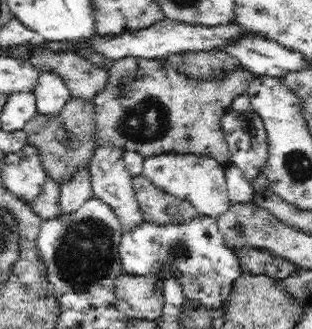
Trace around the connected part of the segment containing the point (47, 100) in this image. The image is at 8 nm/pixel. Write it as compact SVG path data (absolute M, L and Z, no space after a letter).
M40 71L37 86L33 89L38 112L43 115L58 113L72 98L69 87L61 77L49 71Z

